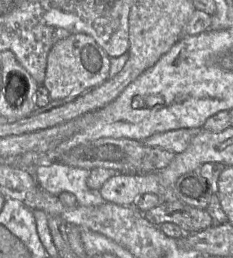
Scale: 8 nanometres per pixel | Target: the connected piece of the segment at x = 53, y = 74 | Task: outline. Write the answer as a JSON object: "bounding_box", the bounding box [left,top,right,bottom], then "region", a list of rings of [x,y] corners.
{"bounding_box":[43,33,110,100],"region":[[[83,33],[71,34],[50,49],[43,85],[52,100],[78,96],[107,81],[110,78],[109,69],[110,57],[91,36]]]}

